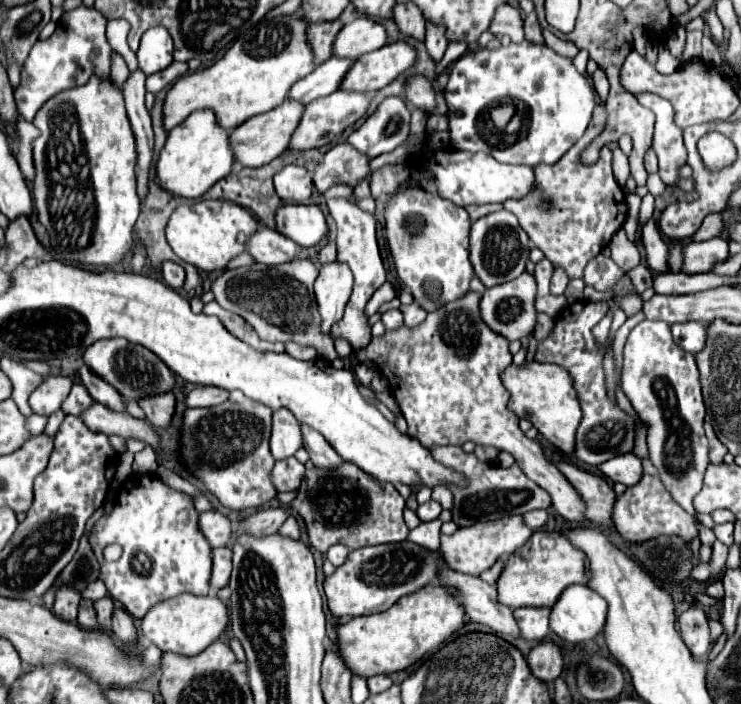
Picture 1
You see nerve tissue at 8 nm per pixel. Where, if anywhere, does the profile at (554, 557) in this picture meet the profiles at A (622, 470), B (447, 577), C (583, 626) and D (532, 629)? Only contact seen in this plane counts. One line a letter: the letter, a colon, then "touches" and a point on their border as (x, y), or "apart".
A: apart
B: touches (500, 601)
C: touches (564, 589)
D: touches (532, 605)

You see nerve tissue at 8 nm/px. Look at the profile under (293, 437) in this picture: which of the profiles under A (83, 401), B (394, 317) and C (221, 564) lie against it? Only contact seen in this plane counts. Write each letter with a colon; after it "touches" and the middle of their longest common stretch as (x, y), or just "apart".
A: apart
B: apart
C: apart

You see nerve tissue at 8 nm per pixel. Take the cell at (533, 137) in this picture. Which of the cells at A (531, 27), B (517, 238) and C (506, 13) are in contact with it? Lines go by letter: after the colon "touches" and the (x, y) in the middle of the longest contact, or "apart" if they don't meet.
A: touches (533, 41)
B: apart
C: touches (518, 42)

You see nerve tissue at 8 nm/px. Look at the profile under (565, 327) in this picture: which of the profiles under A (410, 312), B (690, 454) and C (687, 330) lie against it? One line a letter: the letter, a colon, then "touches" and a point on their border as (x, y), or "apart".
A: apart
B: touches (644, 421)
C: apart

